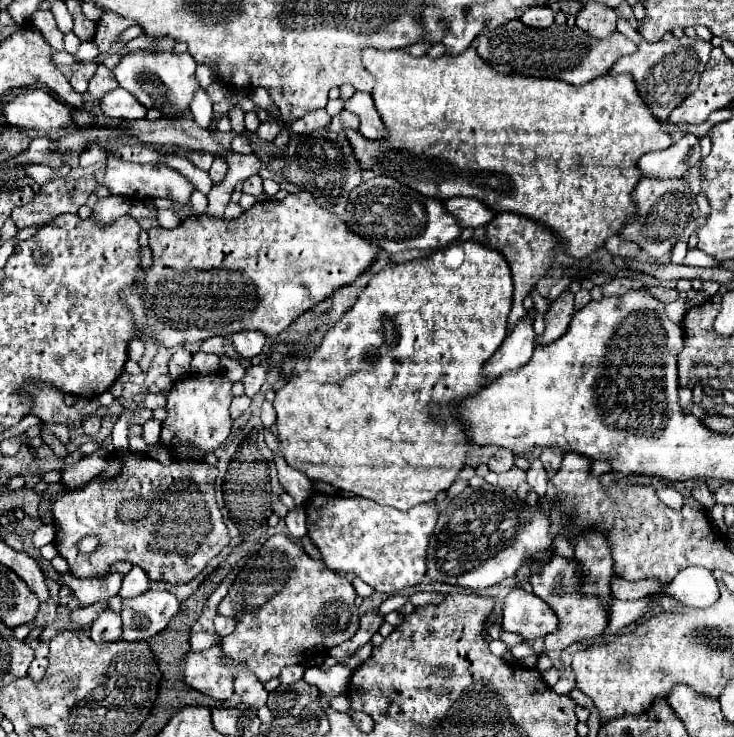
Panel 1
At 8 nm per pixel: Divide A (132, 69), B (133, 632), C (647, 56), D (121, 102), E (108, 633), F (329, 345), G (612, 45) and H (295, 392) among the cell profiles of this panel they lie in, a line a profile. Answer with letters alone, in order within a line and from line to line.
A
B
C
D
E
F H
G

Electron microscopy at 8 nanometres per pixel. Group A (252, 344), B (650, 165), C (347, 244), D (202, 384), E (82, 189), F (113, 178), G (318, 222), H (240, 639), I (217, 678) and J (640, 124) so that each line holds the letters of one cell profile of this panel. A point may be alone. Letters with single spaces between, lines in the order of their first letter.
A
B
C G
D
E
F
H
I
J

